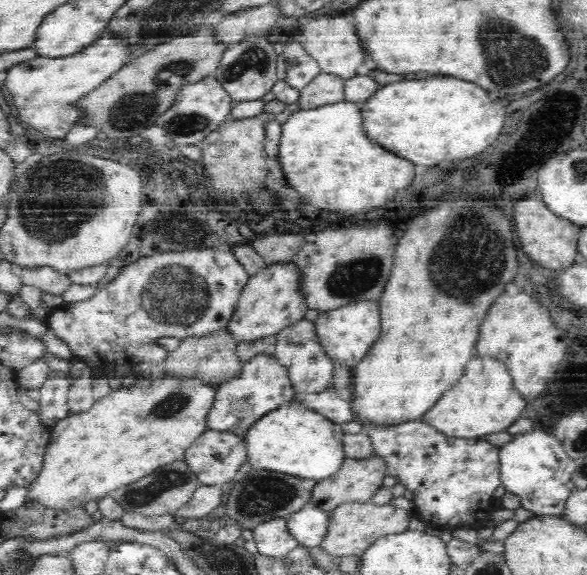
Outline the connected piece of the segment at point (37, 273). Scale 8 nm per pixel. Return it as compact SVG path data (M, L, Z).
M51 265L21 266L19 276L23 284L55 295L62 295L71 285L67 274Z

